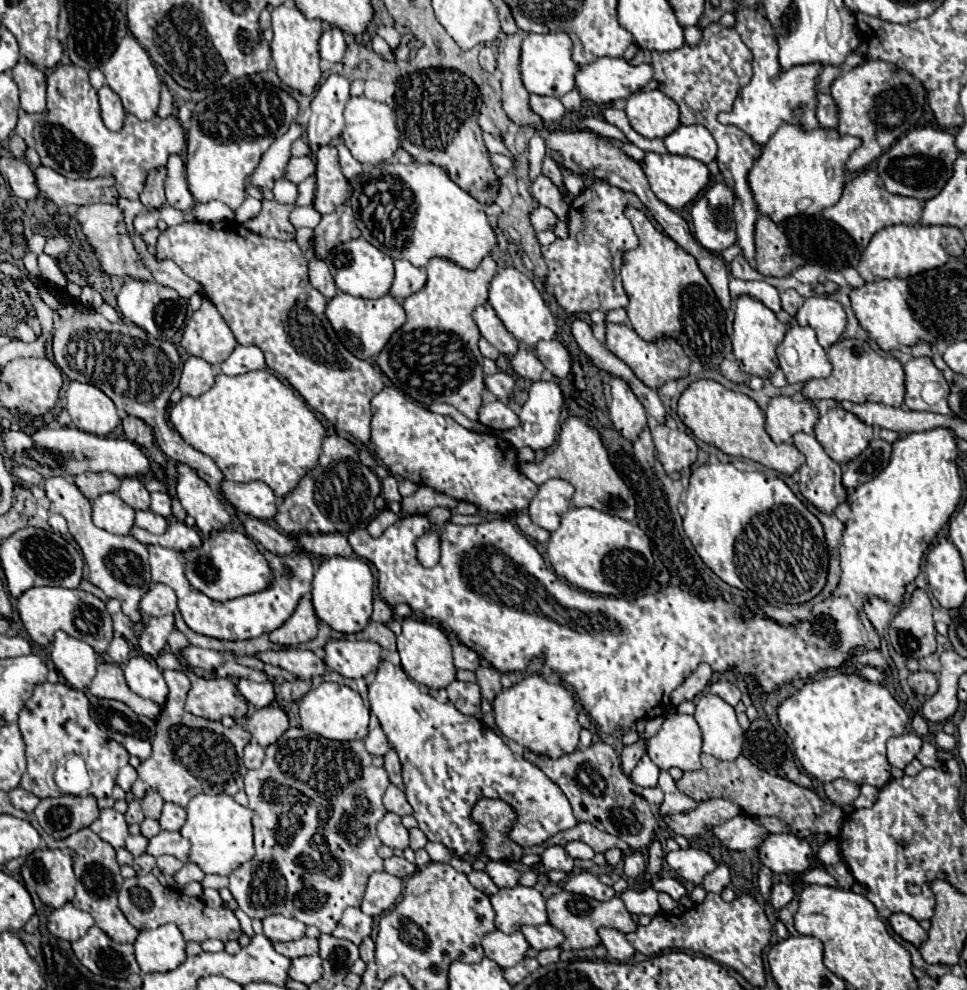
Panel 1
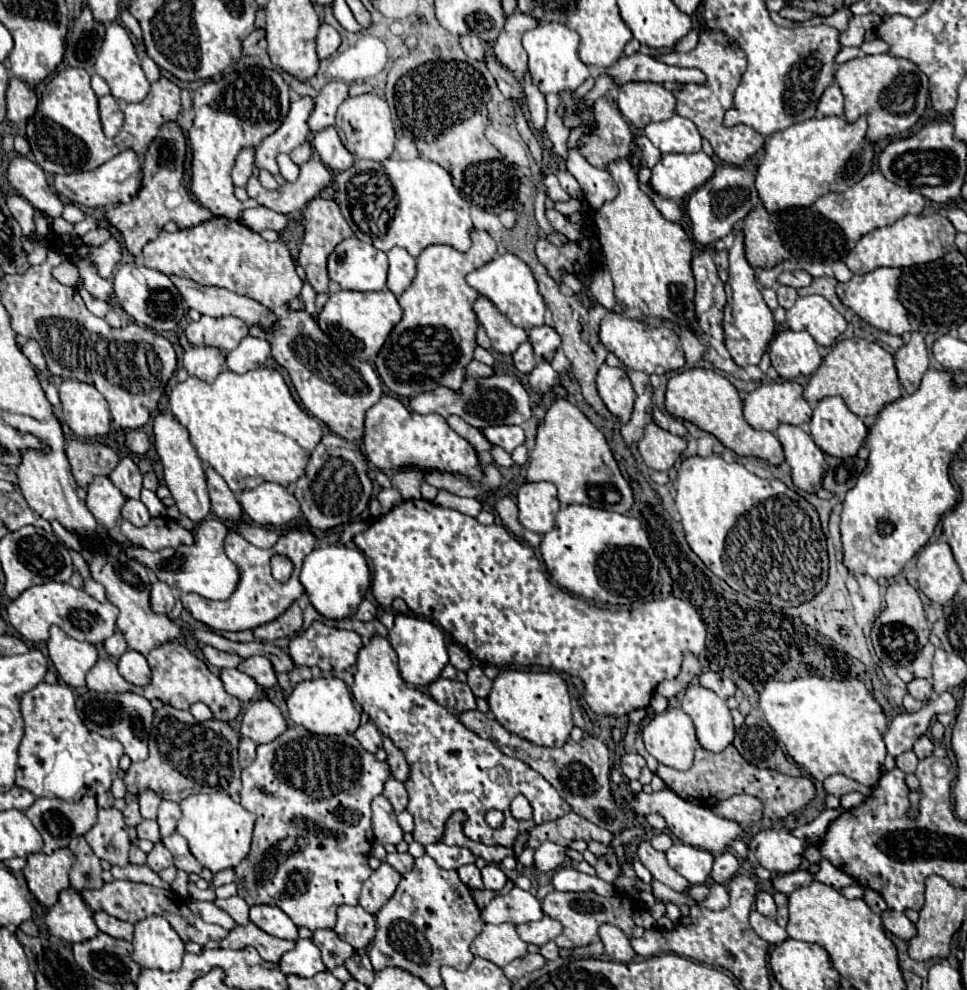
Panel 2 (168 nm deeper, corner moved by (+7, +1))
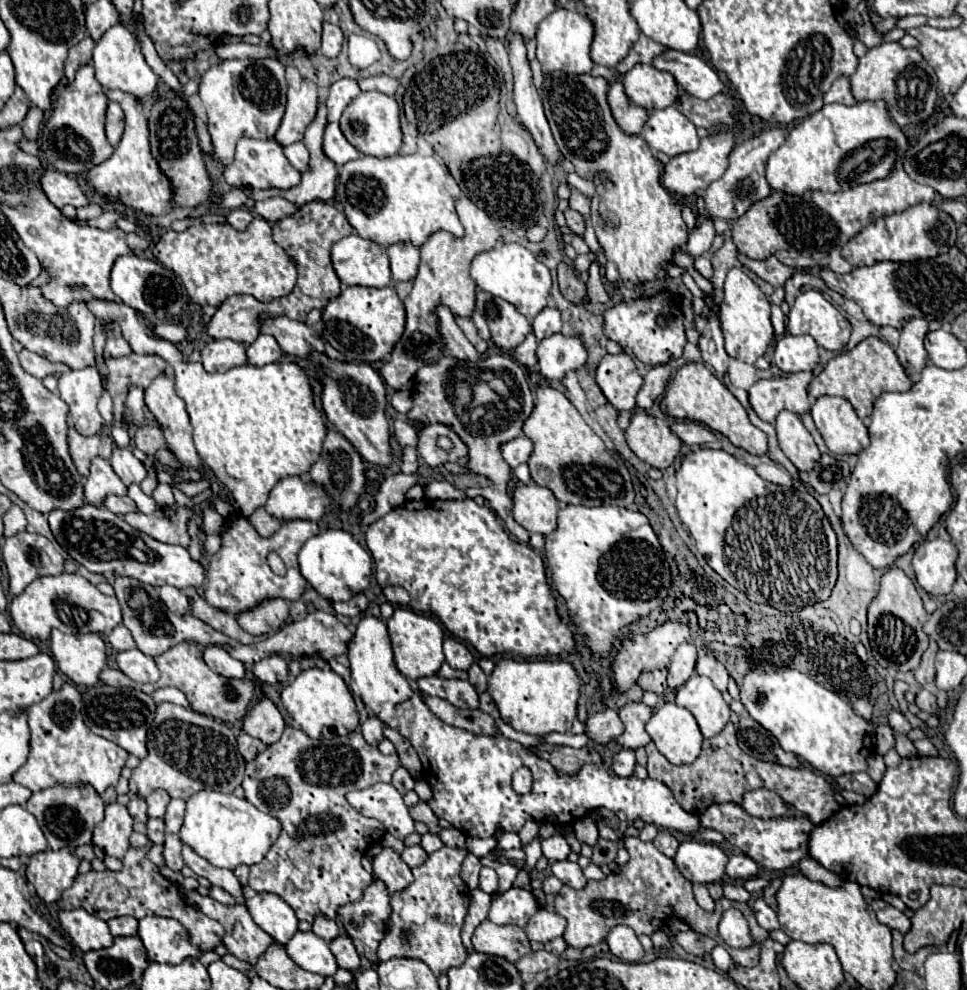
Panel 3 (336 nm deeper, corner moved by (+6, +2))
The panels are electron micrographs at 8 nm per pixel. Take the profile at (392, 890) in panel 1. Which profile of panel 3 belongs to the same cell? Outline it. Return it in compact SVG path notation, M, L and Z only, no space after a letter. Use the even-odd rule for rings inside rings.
M384 848L372 860L372 866L374 866L374 876L386 882L390 894L394 894L398 890L404 890L414 880L408 864L392 848Z

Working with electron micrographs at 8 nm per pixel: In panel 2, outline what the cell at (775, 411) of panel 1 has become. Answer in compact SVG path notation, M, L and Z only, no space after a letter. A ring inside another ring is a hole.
M785 381L785 383L761 383L755 391L745 395L743 401L743 413L745 419L751 427L759 429L759 431L775 431L779 425L787 423L787 425L803 425L811 421L811 407L809 403L803 399L803 387L795 381Z

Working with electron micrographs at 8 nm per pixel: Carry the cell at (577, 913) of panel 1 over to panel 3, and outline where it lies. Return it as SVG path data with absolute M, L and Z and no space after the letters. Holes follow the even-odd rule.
M624 838L624 844L630 854L630 860L624 868L608 874L604 880L588 880L588 884L582 890L562 886L560 894L556 894L554 910L568 920L568 926L564 932L564 940L568 946L586 948L586 946L604 942L608 932L620 924L630 926L636 934L650 936L652 932L662 930L672 918L680 918L680 920L688 922L688 926L692 930L706 934L706 936L714 938L716 942L722 942L718 936L718 922L728 908L738 908L746 916L756 944L746 950L736 950L726 944L726 950L730 952L734 962L742 968L756 966L756 962L760 962L760 942L770 938L770 932L758 926L754 912L748 908L748 904L732 902L728 898L718 898L714 902L716 908L712 912L706 912L694 900L692 884L680 874L680 870L676 868L672 858L658 852L658 848L652 842L642 842L640 838Z

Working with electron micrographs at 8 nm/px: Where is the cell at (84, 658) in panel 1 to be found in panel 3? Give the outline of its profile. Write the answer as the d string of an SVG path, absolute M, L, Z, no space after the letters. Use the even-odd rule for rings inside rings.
M52 630L52 656L62 674L78 686L92 686L108 666L106 646L98 634L64 634Z

